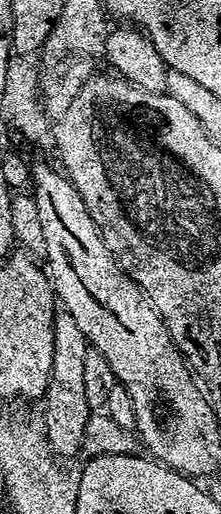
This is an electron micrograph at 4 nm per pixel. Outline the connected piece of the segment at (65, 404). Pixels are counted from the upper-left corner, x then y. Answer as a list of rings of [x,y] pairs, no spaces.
[[[63,308],[58,309],[53,315],[53,332],[55,346],[51,351],[50,376],[43,395],[43,403],[45,402],[43,429],[54,455],[64,459],[63,457],[73,457],[81,442],[83,446],[86,441],[85,429],[89,423],[91,407],[87,402],[86,388],[83,385],[83,363],[90,345],[75,316],[71,316],[71,312]]]

